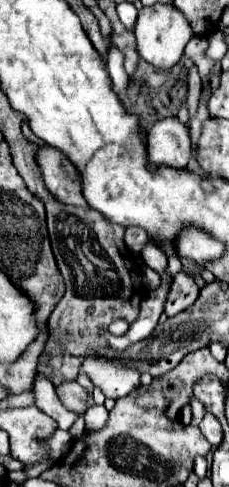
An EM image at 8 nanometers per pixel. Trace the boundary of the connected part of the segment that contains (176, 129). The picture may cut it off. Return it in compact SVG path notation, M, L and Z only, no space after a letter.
M177 119L157 121L147 133L147 155L149 171L161 167L187 167L191 159L189 129Z

